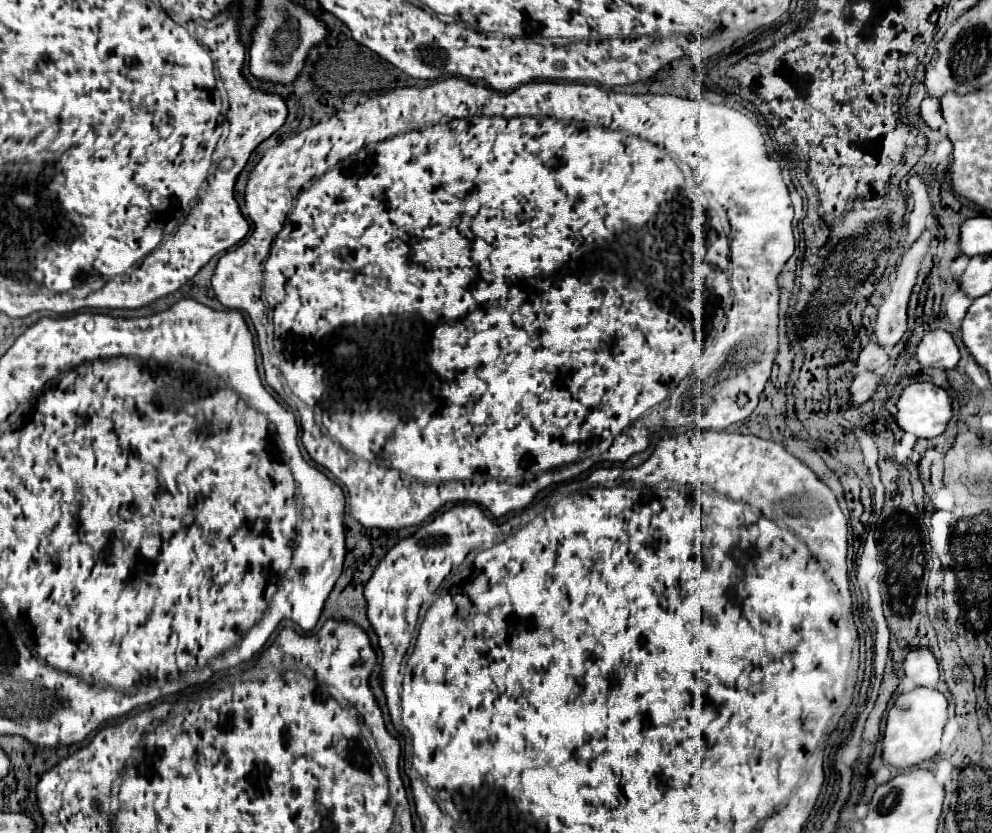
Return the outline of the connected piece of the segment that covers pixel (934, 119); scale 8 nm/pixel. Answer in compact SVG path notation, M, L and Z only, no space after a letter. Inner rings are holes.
M924 97L922 105L920 105L920 115L922 115L924 123L926 123L930 129L942 127L944 119L942 119L942 111L940 111L940 99Z

